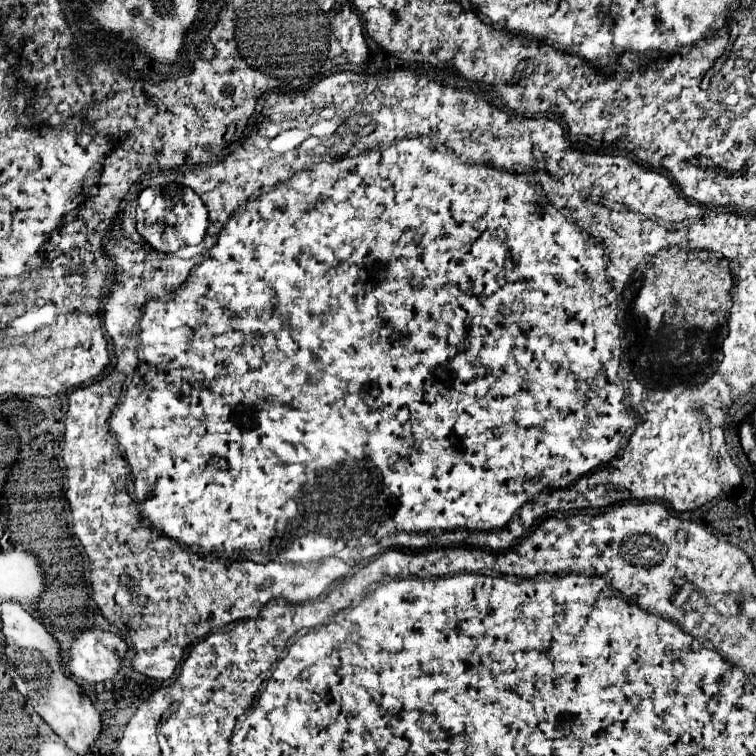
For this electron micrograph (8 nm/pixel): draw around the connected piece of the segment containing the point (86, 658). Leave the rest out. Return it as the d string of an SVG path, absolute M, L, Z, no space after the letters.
M90 628L74 638L66 668L74 678L104 682L118 672L126 650L128 646L118 634Z

